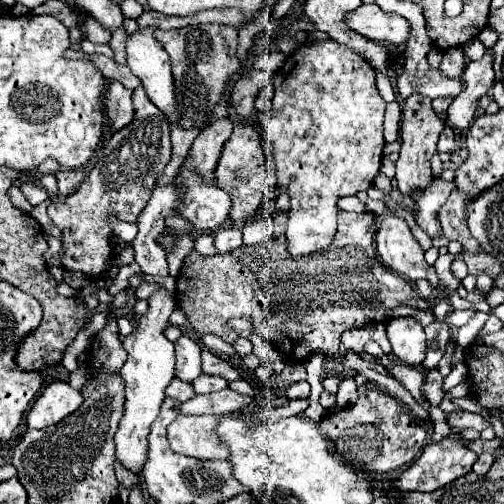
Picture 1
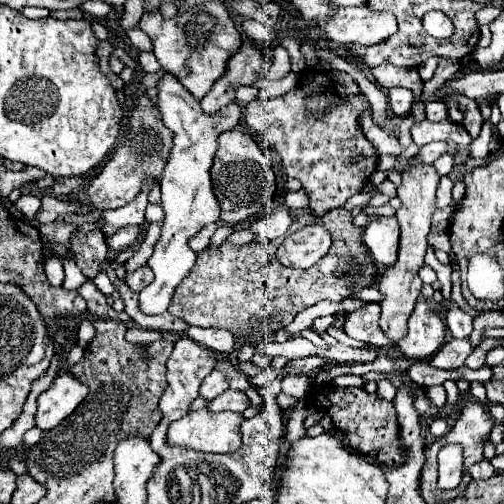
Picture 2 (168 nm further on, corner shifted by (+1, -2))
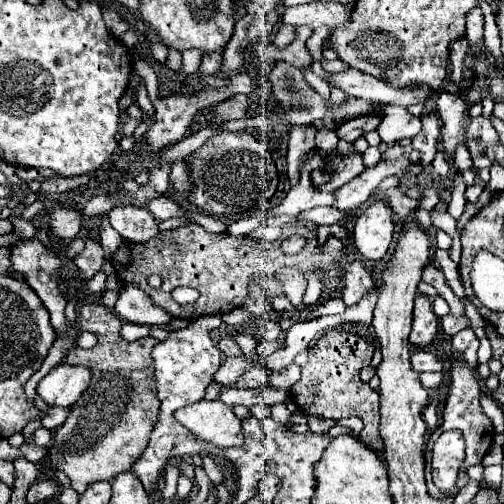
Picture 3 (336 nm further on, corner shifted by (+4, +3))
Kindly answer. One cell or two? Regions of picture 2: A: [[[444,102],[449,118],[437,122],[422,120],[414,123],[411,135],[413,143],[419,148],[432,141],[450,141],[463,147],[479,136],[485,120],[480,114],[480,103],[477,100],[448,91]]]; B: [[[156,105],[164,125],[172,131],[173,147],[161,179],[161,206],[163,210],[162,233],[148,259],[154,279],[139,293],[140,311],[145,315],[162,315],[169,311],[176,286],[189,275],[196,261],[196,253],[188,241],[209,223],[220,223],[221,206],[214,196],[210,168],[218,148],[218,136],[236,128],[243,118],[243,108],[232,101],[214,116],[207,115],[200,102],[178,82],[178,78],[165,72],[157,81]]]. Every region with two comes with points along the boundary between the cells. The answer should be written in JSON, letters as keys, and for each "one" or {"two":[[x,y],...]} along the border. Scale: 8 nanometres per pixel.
{"A":{"two":[[448,118],[458,122],[472,138]]},"B":"one"}

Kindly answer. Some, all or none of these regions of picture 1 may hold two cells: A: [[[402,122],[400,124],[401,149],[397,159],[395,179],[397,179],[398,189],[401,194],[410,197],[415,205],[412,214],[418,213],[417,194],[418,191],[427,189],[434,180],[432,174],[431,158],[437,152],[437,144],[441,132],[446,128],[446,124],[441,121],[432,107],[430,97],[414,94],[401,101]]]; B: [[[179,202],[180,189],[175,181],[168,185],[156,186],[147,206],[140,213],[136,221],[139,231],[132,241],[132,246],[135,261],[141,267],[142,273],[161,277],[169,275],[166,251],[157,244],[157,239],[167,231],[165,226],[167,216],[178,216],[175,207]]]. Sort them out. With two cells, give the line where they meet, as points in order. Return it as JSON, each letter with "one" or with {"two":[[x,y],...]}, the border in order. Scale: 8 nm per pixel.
{"A":"one","B":"one"}

